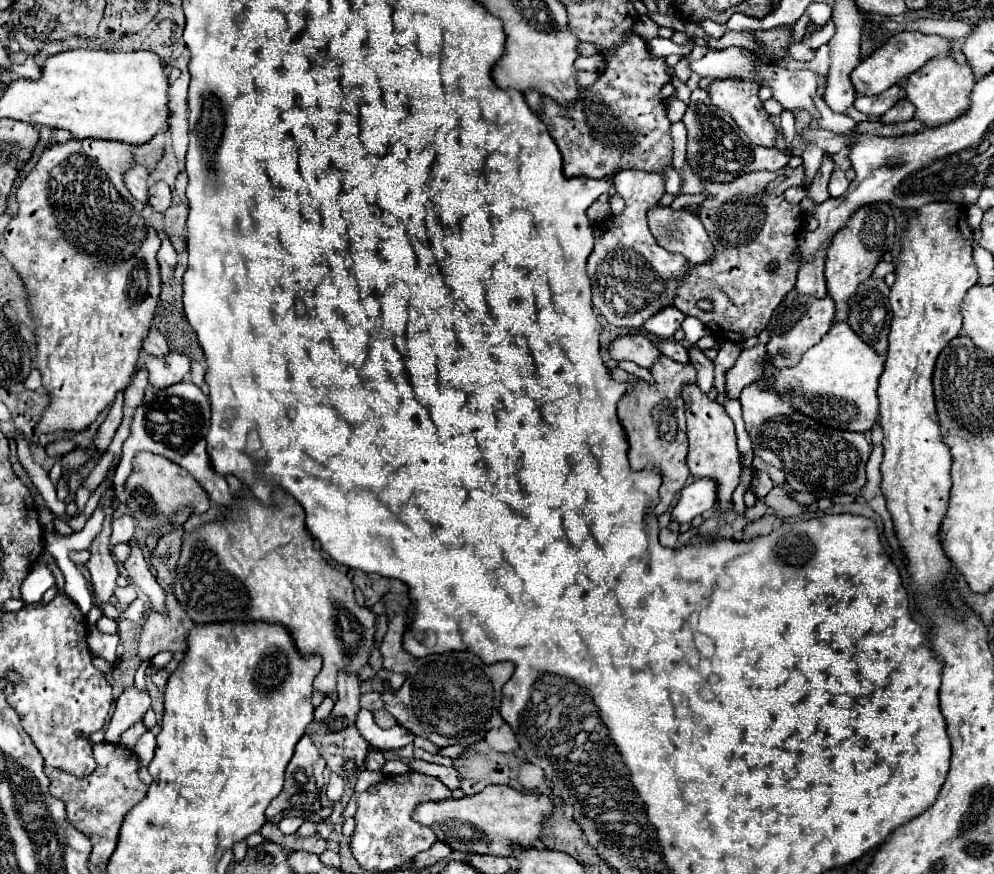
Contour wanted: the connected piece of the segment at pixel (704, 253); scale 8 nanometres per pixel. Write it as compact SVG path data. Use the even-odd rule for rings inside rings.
M652 207L648 211L648 225L658 245L670 253L680 253L692 265L704 265L714 259L714 245L702 221L682 209Z

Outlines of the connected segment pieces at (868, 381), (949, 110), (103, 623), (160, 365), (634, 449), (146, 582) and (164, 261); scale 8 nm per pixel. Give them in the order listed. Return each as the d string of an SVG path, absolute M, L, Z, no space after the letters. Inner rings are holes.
M834 323L830 333L822 337L820 343L810 347L800 363L790 369L766 369L766 375L760 383L772 381L780 393L792 395L792 405L818 419L822 425L844 429L844 431L860 431L866 433L878 419L878 379L884 371L884 355L874 353L870 345L866 345L848 323Z
M934 57L924 67L914 71L906 79L906 99L916 107L914 119L922 121L926 127L946 125L970 107L970 93L974 87L974 73L968 63L960 63L950 57Z
M102 616L96 622L96 627L98 627L98 630L104 634L115 634L119 632L118 623L115 620L110 619L106 616Z
M170 353L166 357L148 357L146 369L150 371L150 383L158 389L176 385L178 381L188 379L190 359L180 353Z
M660 357L654 367L650 369L656 385L648 385L646 381L640 381L630 375L630 381L636 381L636 387L630 395L624 395L618 403L618 419L626 431L628 443L630 443L630 467L634 471L646 469L646 467L658 467L662 475L662 485L660 485L660 503L654 509L654 515L660 517L664 511L670 509L674 499L668 497L678 497L682 487L686 485L686 479L690 475L684 457L688 454L688 440L686 429L684 429L684 401L682 401L682 387L684 385L694 385L696 379L696 369L688 363L676 363L668 357ZM666 433L676 433L674 439L666 441Z
M134 539L130 541L130 545L132 545L132 553L130 553L130 559L124 563L130 581L132 581L144 595L148 595L150 605L152 605L158 613L166 613L166 603L164 603L164 601L166 601L166 593L164 593L164 589L160 587L160 583L156 581L156 577L150 573L148 563L146 563L146 559L144 559L144 555L142 555L140 545L138 545Z
M158 231L160 233L160 239L162 239L162 247L158 251L158 263L160 263L160 275L162 275L162 281L170 283L170 279L174 277L174 269L176 269L176 251L172 247L172 243L168 241L166 233L164 231Z

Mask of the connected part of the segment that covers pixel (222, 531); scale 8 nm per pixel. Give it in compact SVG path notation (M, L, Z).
M278 491L274 499L276 507L264 507L254 497L242 497L234 501L234 509L224 521L202 523L196 531L188 533L176 569L174 595L196 625L216 621L262 621L286 627L300 655L322 657L322 671L314 679L314 689L322 695L332 695L340 671L354 671L358 675L362 667L368 665L378 615L368 607L360 607L354 599L354 585L350 579L332 569L322 555L314 551L312 535L308 535L304 527L304 509L282 491Z

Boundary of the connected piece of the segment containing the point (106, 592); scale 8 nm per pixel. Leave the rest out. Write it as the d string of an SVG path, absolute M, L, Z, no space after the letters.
M108 503L104 507L106 507L106 521L104 521L102 533L94 539L94 543L90 547L92 557L86 563L90 577L92 577L92 585L94 585L94 599L96 599L94 605L98 609L100 609L100 605L108 603L108 599L114 593L116 579L118 579L118 567L116 567L116 561L114 561L114 557L110 553L110 545L108 545L110 523L112 523L112 507Z

